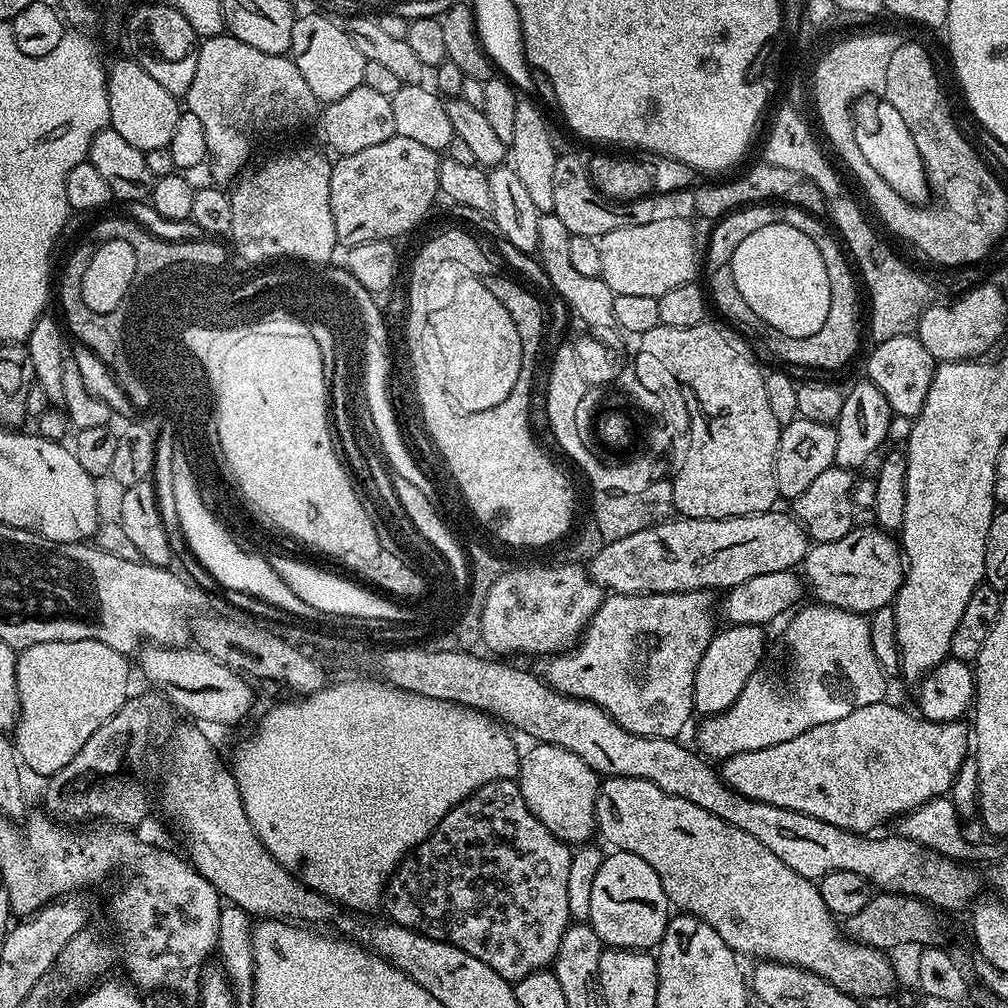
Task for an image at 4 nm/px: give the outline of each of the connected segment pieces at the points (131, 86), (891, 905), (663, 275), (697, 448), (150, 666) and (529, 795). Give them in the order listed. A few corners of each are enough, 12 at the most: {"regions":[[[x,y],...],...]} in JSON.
{"regions":[[[131,58],[107,69],[108,123],[167,148],[181,101]],[[880,892],[846,932],[871,948],[936,946],[941,913],[914,896]],[[669,214],[610,230],[599,277],[659,298],[696,277],[696,236]],[[735,327],[638,337],[708,402],[671,477],[689,520],[773,511],[782,426]],[[195,646],[141,647],[149,685],[201,725],[236,724],[251,683]],[[539,742],[521,755],[530,814],[569,846],[597,831],[601,777]]]}

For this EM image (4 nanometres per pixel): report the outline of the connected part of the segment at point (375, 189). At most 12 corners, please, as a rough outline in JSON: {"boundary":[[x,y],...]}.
{"boundary":[[397,135],[330,174],[337,245],[395,241],[438,200],[441,157]]}

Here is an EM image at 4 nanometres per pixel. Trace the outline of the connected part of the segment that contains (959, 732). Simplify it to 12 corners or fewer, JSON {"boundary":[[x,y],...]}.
{"boundary":[[888,703],[734,754],[751,800],[875,833],[951,793],[970,728]]}

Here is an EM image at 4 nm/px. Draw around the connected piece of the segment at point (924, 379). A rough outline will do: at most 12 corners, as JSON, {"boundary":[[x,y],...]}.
{"boundary":[[915,334],[886,338],[866,379],[916,417],[937,360]]}

